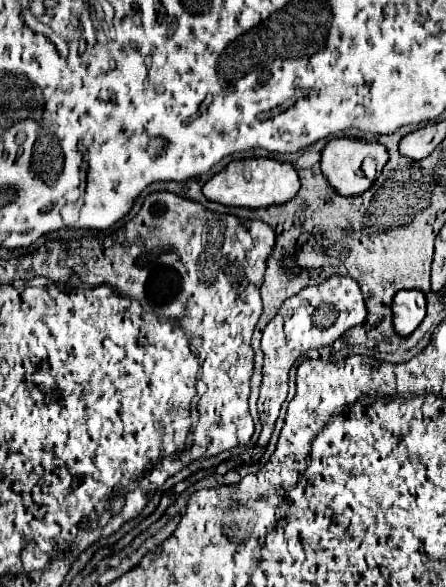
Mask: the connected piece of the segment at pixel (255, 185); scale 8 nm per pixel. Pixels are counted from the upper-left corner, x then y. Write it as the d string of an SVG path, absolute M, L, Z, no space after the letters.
M275 159L231 161L223 171L213 175L203 185L203 195L209 201L217 201L223 205L233 205L233 207L251 207L251 209L285 203L293 199L297 191L299 191L299 177L297 177L295 167L291 163L281 163Z

